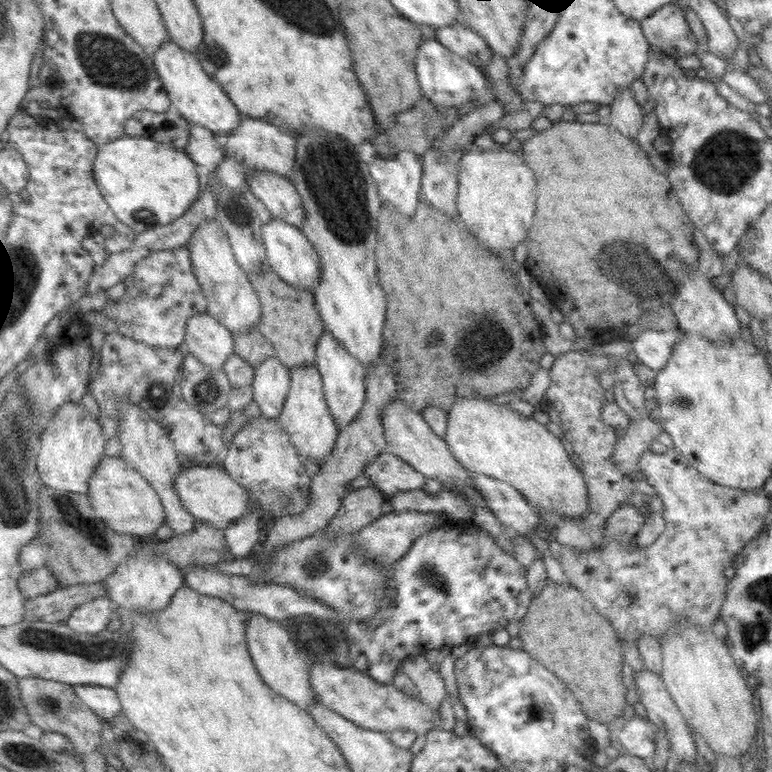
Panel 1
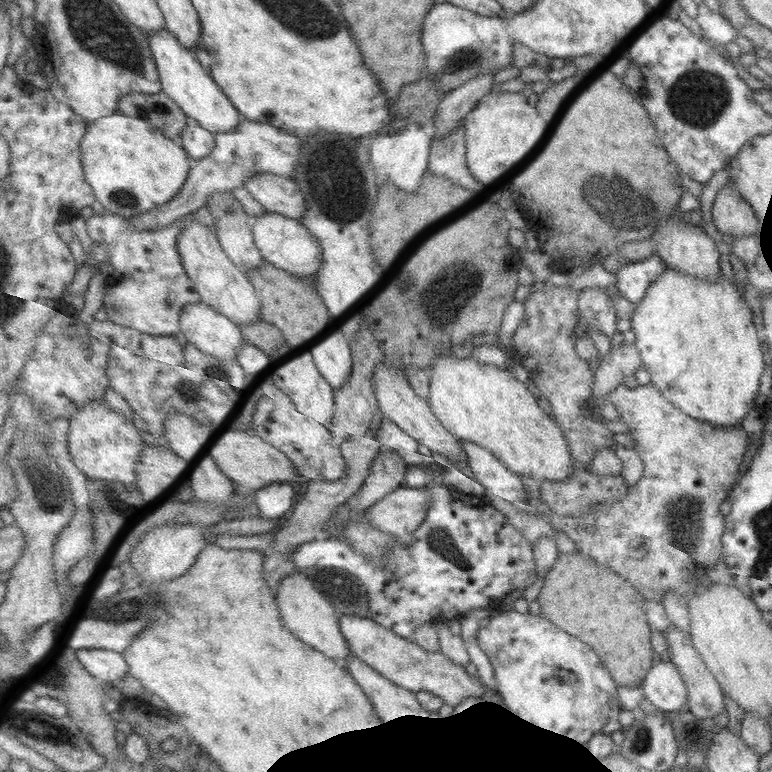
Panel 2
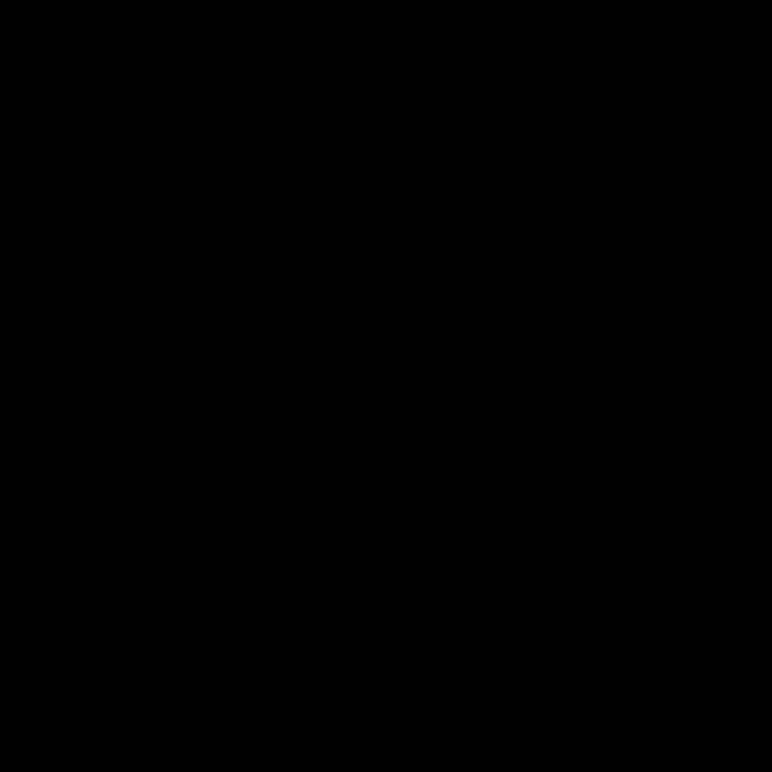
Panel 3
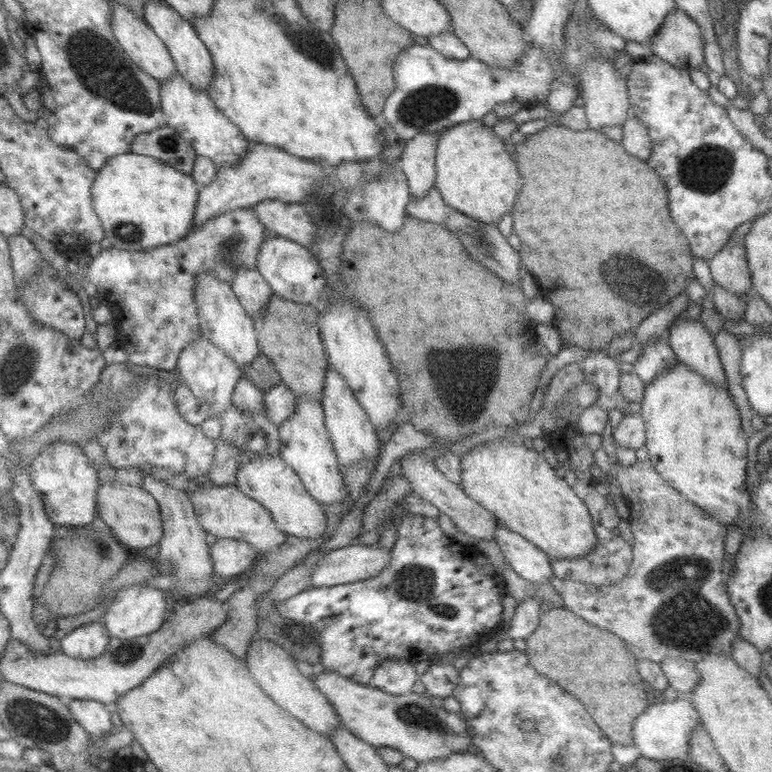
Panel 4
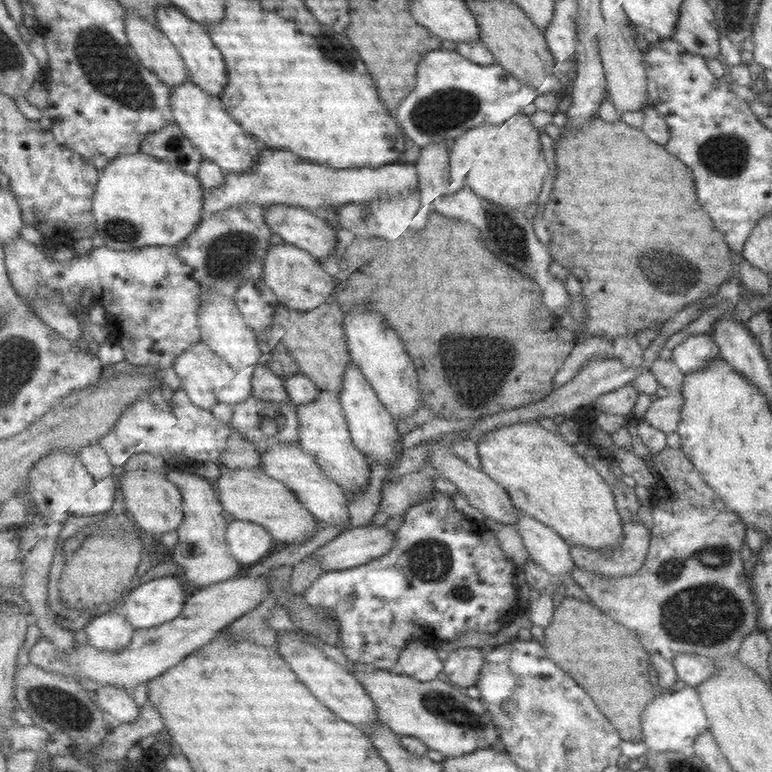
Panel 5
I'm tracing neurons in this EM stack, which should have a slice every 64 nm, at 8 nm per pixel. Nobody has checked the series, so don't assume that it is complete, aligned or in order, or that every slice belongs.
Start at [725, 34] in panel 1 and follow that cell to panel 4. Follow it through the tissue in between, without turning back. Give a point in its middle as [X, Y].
[690, 1]

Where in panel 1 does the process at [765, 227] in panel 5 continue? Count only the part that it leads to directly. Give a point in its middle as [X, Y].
[755, 294]

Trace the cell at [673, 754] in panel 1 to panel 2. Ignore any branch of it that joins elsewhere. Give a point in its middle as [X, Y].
[706, 700]

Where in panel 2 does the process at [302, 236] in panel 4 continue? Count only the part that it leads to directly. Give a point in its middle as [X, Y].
[278, 194]

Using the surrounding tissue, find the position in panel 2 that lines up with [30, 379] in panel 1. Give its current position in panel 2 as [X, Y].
[44, 373]

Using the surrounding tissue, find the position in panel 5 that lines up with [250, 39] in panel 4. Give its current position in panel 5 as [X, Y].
[259, 35]

